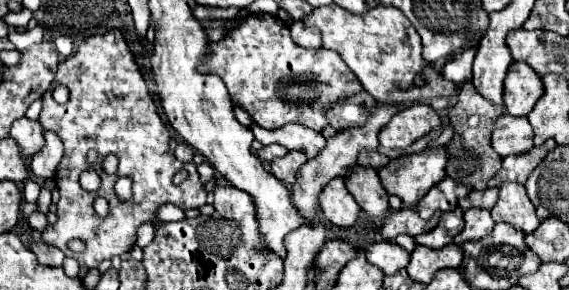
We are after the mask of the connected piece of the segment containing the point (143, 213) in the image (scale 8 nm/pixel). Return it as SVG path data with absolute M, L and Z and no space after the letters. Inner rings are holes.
M119 30L103 36L91 36L79 44L77 52L59 64L55 84L65 84L71 96L69 102L61 106L55 104L51 94L45 94L39 116L41 126L55 132L65 146L63 160L55 172L55 184L61 192L57 202L57 222L43 230L43 242L61 248L65 256L71 256L89 268L97 268L103 260L129 252L137 240L137 228L145 222L157 222L155 212L161 204L171 202L181 210L201 208L207 204L207 194L201 186L195 164L179 162L169 148L169 130L159 118L157 104L147 92L147 84ZM89 150L95 150L97 156L115 154L119 158L119 172L109 176L101 170L101 162L89 164ZM181 168L189 172L189 178L175 186L171 180ZM85 170L95 170L101 176L101 188L97 192L87 192L81 188L79 174ZM121 176L129 176L133 180L131 200L121 200L115 196L113 186ZM97 196L109 202L109 214L105 218L95 216L93 200ZM73 239L85 242L83 254L69 252L67 243Z

